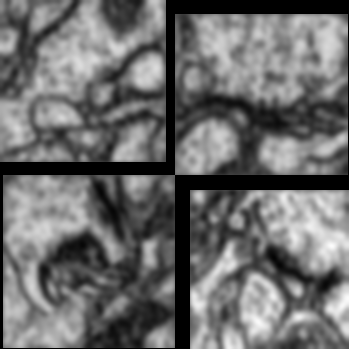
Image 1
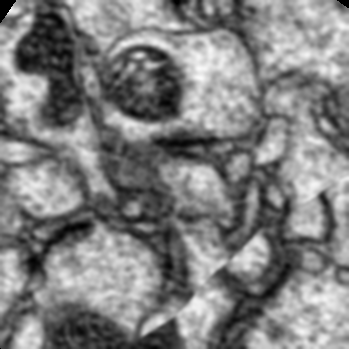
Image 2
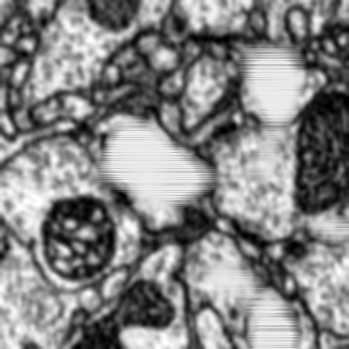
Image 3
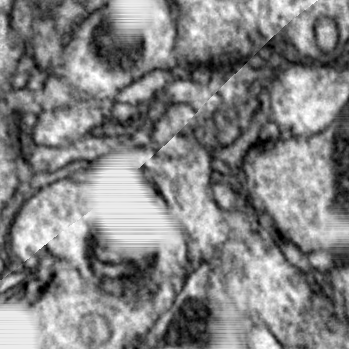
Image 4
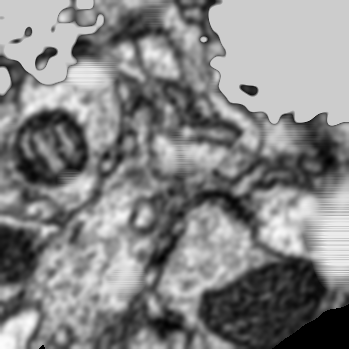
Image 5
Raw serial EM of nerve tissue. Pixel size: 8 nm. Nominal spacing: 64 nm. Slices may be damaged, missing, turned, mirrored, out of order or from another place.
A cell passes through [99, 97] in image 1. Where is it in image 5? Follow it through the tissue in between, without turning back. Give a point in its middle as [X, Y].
[201, 107]

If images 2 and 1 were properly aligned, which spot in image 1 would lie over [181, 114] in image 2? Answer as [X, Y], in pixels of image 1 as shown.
[86, 224]

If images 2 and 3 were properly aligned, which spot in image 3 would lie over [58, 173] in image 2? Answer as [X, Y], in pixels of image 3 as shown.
[203, 272]

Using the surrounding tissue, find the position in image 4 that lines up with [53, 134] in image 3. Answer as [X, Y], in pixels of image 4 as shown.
[67, 175]

